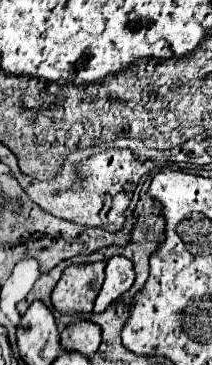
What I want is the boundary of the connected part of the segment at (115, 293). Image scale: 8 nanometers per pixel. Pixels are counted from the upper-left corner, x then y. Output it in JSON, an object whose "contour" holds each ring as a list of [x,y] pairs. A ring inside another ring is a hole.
{"contour":[[[112,257],[106,265],[106,279],[100,289],[100,295],[94,303],[94,313],[102,313],[112,305],[122,293],[126,293],[134,283],[134,269],[132,261],[126,257]]]}

